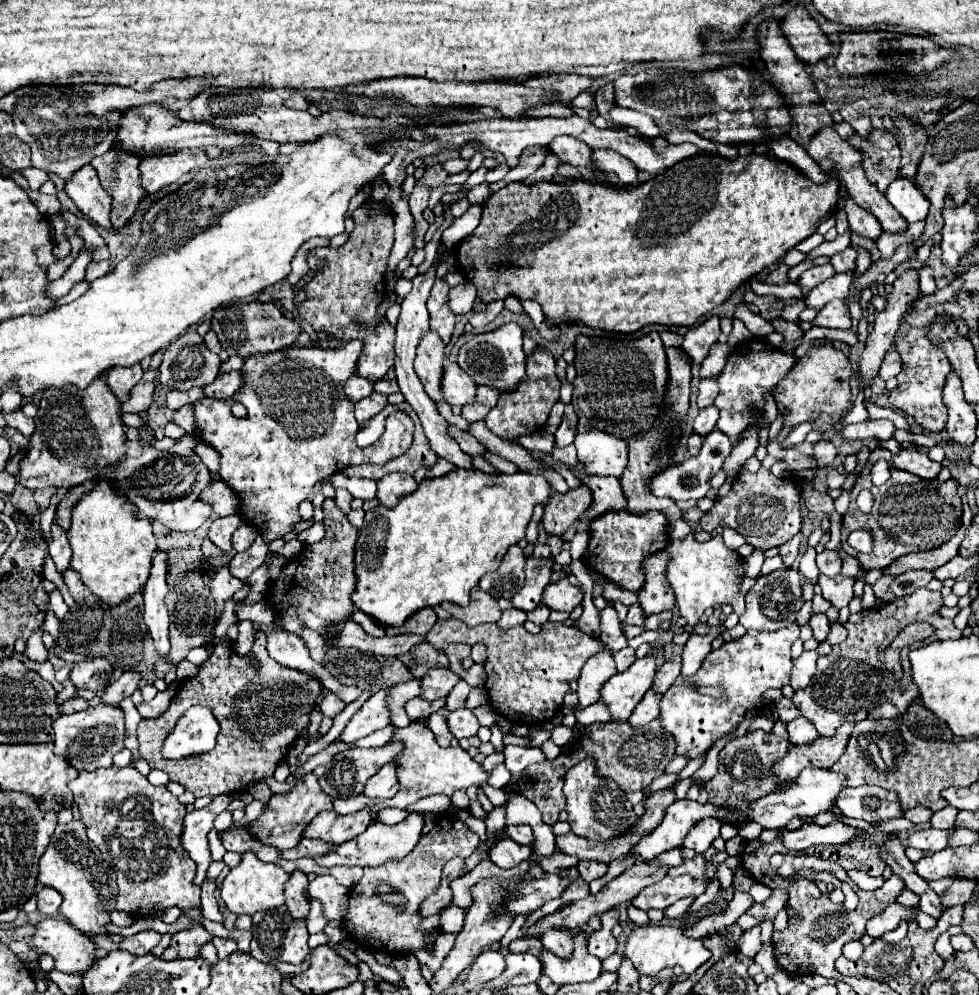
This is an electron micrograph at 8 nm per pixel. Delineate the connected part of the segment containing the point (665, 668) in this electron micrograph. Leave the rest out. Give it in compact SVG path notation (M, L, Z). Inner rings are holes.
M674 656L674 658L666 660L662 664L662 668L654 676L654 688L664 694L676 682L676 678L680 676L680 666L682 666L682 658L680 656Z

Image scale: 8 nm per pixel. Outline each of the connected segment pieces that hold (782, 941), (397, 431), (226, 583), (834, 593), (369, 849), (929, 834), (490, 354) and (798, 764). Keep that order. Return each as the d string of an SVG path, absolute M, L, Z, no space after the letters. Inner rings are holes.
M890 876L882 888L874 892L860 890L850 878L848 884L858 894L858 908L854 912L846 912L842 906L834 906L828 896L818 892L818 886L806 878L798 878L790 886L790 898L788 906L800 912L800 918L790 918L788 928L782 932L772 934L774 942L774 956L776 962L790 974L802 976L802 974L820 974L827 979L838 978L838 971L835 966L836 958L842 954L842 946L848 940L860 940L866 934L866 922L884 912L884 908L892 902L896 902L896 896L904 890L904 882L898 876Z
M352 340L340 350L324 348L284 348L270 354L256 354L246 358L242 366L244 388L228 400L208 400L202 398L194 404L194 418L198 424L196 434L206 444L220 452L220 478L242 498L240 514L246 524L254 526L264 534L266 542L282 538L292 532L292 526L300 520L298 504L308 498L308 492L318 480L332 476L352 464L384 464L396 456L402 456L412 444L414 422L404 410L396 410L386 418L384 434L368 448L356 444L356 418L354 404L344 396L344 382L356 372L356 360L364 350L362 340ZM232 402L242 402L248 410L246 418L236 418L230 412Z
M224 564L224 568L218 568L216 572L212 572L212 576L208 576L208 584L210 584L210 590L212 590L212 596L216 600L216 608L218 608L218 616L222 612L222 606L224 606L224 600L230 598L234 592L236 592L236 586L242 584L242 580L234 578L228 568L228 564Z
M820 574L820 578L818 578L818 586L822 590L822 596L828 602L832 602L836 608L844 608L850 604L850 600L854 596L854 590L852 590L854 582L856 582L856 578L842 576L842 574L838 574L834 578Z
M420 812L408 814L408 818L404 818L402 822L394 824L394 826L384 826L384 824L372 822L366 828L366 832L356 836L356 840L348 840L344 844L336 846L332 852L316 858L316 862L320 866L332 868L332 866L378 866L388 860L402 860L418 844L420 836L422 836L422 828L424 828L424 816Z
M936 828L918 830L908 838L908 846L922 848L928 852L940 852L948 846L948 840L952 834L954 834L954 830L936 830Z
M508 322L498 326L492 332L474 334L464 346L458 350L458 364L460 368L476 382L488 384L496 390L508 390L524 378L524 362L526 354L522 350L522 328L516 322Z
M848 722L840 726L834 736L818 736L812 744L792 746L788 754L772 766L772 770L778 774L780 780L796 780L796 776L806 766L830 768L844 754L844 748L848 746L848 736L852 734L854 726L854 722Z

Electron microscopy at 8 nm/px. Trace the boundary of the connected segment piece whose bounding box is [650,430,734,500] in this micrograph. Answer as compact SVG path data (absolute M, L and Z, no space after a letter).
M712 430L708 436L704 436L702 442L702 450L696 458L688 458L686 462L680 462L680 466L668 466L664 468L660 474L656 474L656 478L650 482L650 488L656 496L668 496L672 500L698 500L702 496L706 496L706 492L710 490L710 478L722 468L726 456L732 452L734 444L730 442L728 436L724 436L724 432L720 430Z

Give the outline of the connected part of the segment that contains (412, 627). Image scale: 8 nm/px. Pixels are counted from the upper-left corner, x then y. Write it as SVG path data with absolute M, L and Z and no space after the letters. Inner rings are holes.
M422 608L420 612L414 612L404 624L402 628L386 628L384 632L388 636L396 636L396 634L408 634L408 632L414 632L414 634L426 634L432 624L436 622L436 614L432 612L432 608Z

